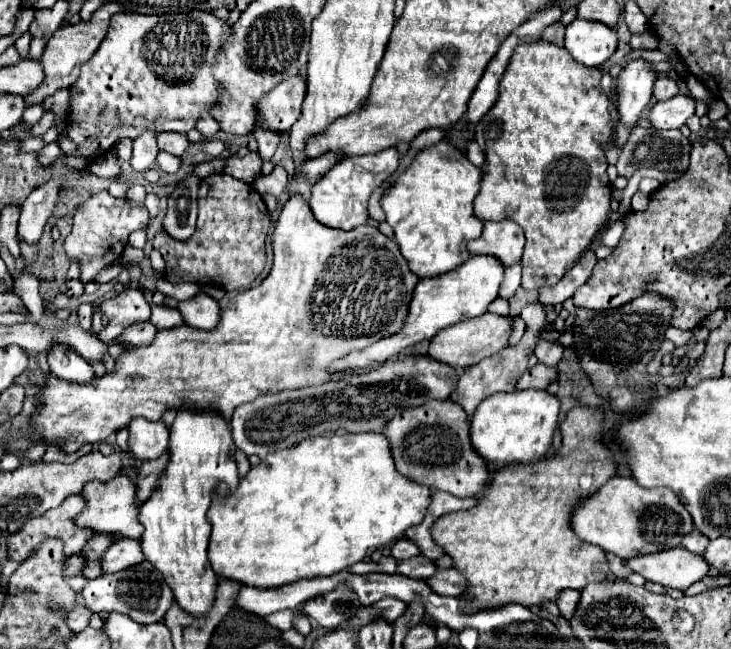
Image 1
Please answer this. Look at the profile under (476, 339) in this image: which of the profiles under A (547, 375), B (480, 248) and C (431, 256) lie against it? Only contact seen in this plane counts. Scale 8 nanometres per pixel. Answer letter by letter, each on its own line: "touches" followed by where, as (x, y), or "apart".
A: apart
B: apart
C: apart

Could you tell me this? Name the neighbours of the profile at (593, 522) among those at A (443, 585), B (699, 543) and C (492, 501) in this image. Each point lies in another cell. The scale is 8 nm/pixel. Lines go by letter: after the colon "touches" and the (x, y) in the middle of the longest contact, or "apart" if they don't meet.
A: apart
B: touches (684, 535)
C: touches (574, 509)

